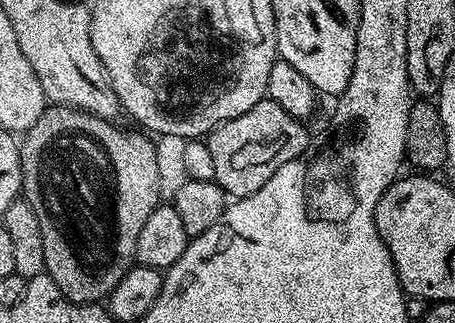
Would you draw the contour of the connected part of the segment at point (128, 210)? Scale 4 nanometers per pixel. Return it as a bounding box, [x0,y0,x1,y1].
[19,106,163,303]

